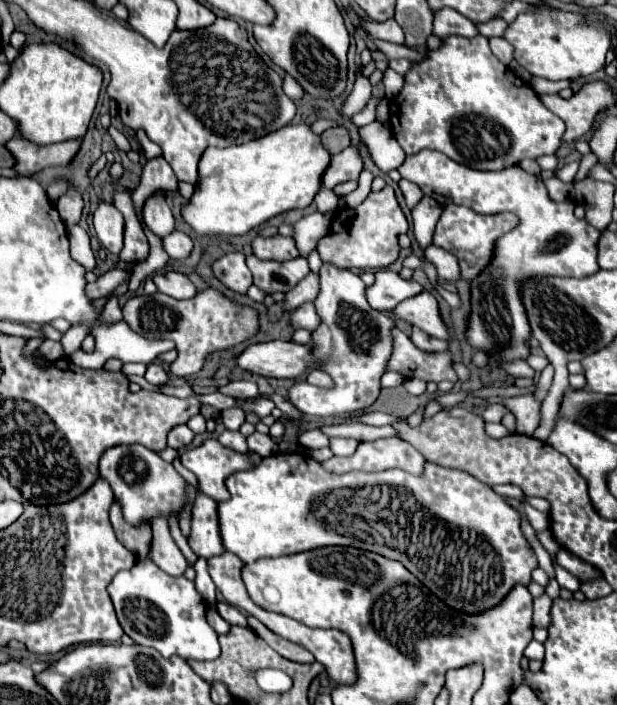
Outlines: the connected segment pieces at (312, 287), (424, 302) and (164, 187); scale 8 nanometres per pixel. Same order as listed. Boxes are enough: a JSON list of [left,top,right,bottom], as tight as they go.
[[283,273,319,311],[393,291,449,341],[131,157,179,219]]

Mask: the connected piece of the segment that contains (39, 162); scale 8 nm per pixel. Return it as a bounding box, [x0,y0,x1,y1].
[7,135,81,175]

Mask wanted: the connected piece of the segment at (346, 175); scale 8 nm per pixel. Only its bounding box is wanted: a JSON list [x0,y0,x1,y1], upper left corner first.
[323,145,363,189]

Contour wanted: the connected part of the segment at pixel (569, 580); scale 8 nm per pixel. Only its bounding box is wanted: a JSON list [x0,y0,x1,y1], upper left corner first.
[553,562,580,593]

